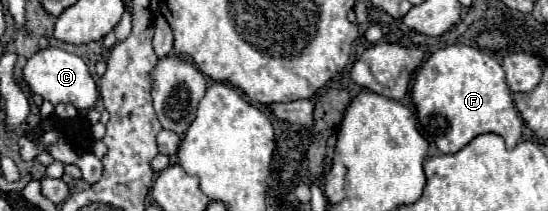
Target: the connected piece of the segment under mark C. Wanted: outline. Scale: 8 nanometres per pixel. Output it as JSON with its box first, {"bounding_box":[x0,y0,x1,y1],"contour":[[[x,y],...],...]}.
{"bounding_box":[23,47,99,111],"contour":[[[47,47],[47,49],[37,51],[27,61],[27,65],[23,67],[23,79],[29,85],[31,93],[41,95],[43,99],[51,101],[53,105],[71,103],[71,105],[75,105],[77,109],[83,109],[83,111],[97,105],[97,97],[99,97],[97,83],[89,75],[85,61],[77,55],[73,55],[73,53],[59,49],[59,47]]]}

